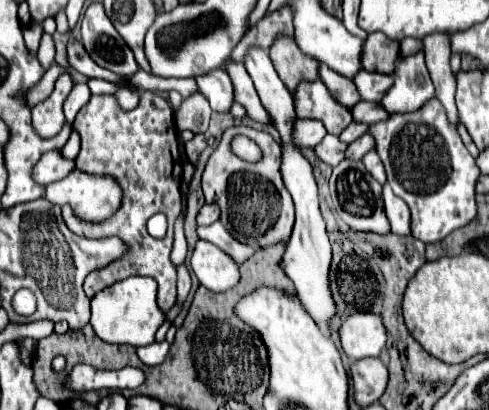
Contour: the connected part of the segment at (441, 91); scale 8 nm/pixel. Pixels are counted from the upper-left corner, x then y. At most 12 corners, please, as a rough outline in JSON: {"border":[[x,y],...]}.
{"border":[[450,34],[422,38],[436,98],[456,124]]}

